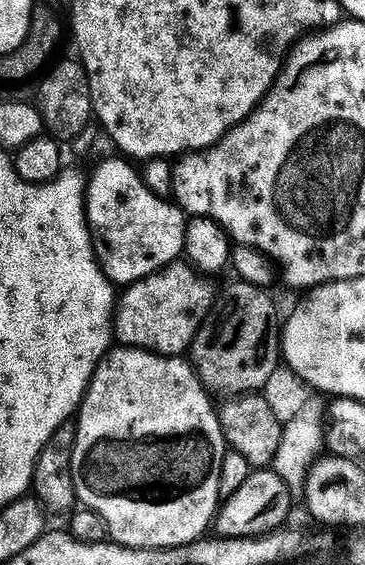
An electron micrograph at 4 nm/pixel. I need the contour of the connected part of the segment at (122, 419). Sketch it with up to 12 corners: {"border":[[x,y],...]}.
{"border":[[112,349],[76,498],[119,546],[185,547],[229,451],[191,362]]}

